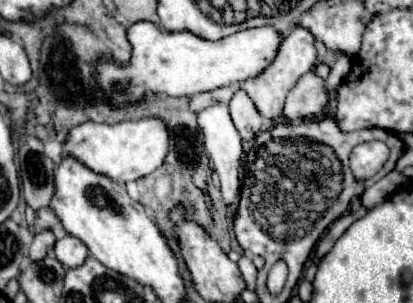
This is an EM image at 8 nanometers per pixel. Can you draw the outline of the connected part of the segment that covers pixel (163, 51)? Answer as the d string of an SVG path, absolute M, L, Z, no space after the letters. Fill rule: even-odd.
M137 22L127 30L127 36L133 46L133 56L127 66L109 64L109 60L97 64L101 92L105 92L109 100L117 100L117 104L137 102L147 90L165 92L169 96L193 96L255 78L275 60L281 44L281 34L273 26L249 28L217 42L209 42L191 32L169 34L161 32L151 22Z

